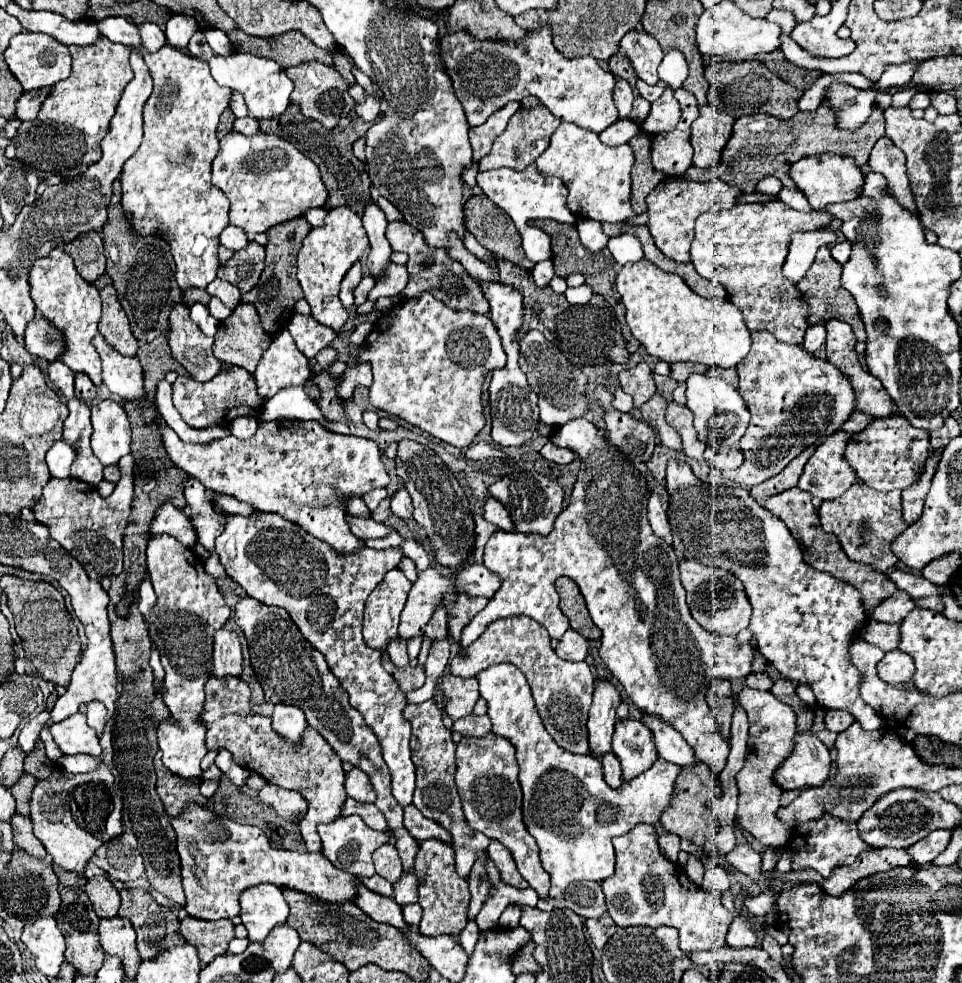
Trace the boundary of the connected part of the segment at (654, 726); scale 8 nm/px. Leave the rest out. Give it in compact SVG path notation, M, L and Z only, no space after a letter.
M642 713L642 723L652 731L654 745L662 759L676 763L680 767L696 763L692 747L684 741L684 737L674 727L666 725L666 721L662 721L660 717L654 717L650 713Z

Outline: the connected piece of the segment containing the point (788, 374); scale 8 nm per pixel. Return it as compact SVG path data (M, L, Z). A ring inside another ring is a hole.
M756 331L752 333L752 347L750 353L738 363L738 377L740 377L740 387L738 393L746 399L748 409L752 413L750 427L746 435L740 439L740 449L744 453L744 463L730 471L730 479L734 483L744 483L744 485L758 485L776 473L780 473L802 449L808 445L814 445L820 437L828 437L840 429L840 425L850 417L854 411L854 389L850 387L848 379L838 371L836 365L830 361L818 359L802 349L802 345L788 345L776 341L776 337L768 331Z

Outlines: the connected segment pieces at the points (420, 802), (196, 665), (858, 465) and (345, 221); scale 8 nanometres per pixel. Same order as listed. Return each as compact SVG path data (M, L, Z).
M418 709L416 725L412 725L412 737L410 737L410 753L412 763L416 765L416 789L412 803L422 811L424 817L438 821L452 837L452 849L456 855L456 873L460 877L466 877L466 867L470 869L474 861L478 859L478 853L488 853L490 839L484 833L478 833L466 825L458 789L454 783L454 751L456 745L452 741L450 729L442 723L442 711L440 709Z
M156 535L148 541L146 547L147 573L152 587L156 591L156 607L152 609L152 641L158 645L160 659L166 671L164 687L162 687L162 701L166 703L172 721L162 721L158 725L158 745L162 751L162 763L168 771L180 777L200 777L200 761L206 755L206 725L202 721L204 713L204 685L208 677L212 675L210 661L212 661L212 645L214 645L214 633L224 627L224 623L230 617L230 607L226 605L222 593L218 591L214 579L204 571L202 559L192 553L192 549L186 549L178 539L170 535Z
M890 415L882 419L874 419L864 431L850 437L846 447L846 461L856 471L858 479L872 489L892 491L892 489L908 489L922 473L928 451L930 451L930 433L912 427L910 423L902 423L902 415Z
M346 207L330 209L324 219L324 225L314 227L306 235L304 245L298 253L298 281L304 289L306 301L312 307L312 317L318 323L338 331L350 317L350 311L344 309L338 299L340 281L346 275L346 271L362 257L366 247L368 247L368 237L366 231L362 229L362 219L352 209Z

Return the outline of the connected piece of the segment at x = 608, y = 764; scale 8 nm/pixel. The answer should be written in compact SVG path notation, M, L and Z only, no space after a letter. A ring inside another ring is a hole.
M606 753L600 761L602 761L602 769L604 769L604 781L610 787L622 785L622 779L620 779L620 761L614 757L614 753Z

